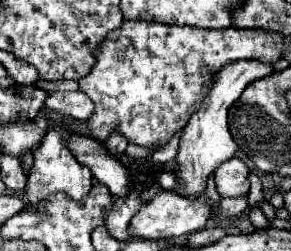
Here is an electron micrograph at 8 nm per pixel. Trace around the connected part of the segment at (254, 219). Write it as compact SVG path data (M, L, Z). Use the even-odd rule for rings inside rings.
M251 207L249 219L257 230L269 229L269 221L258 207Z

